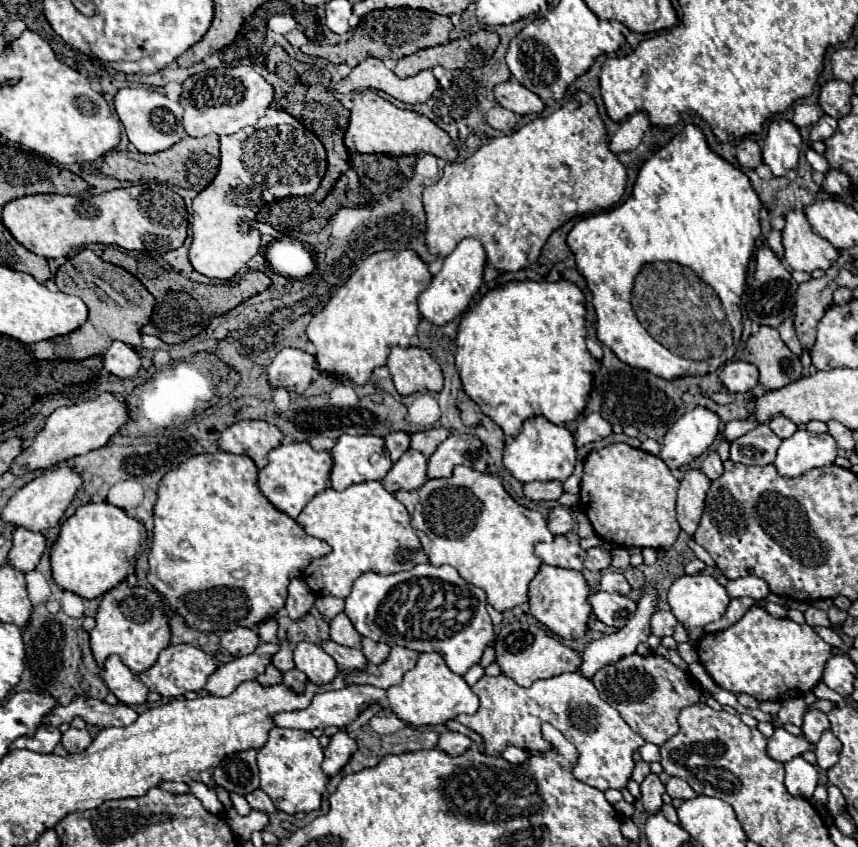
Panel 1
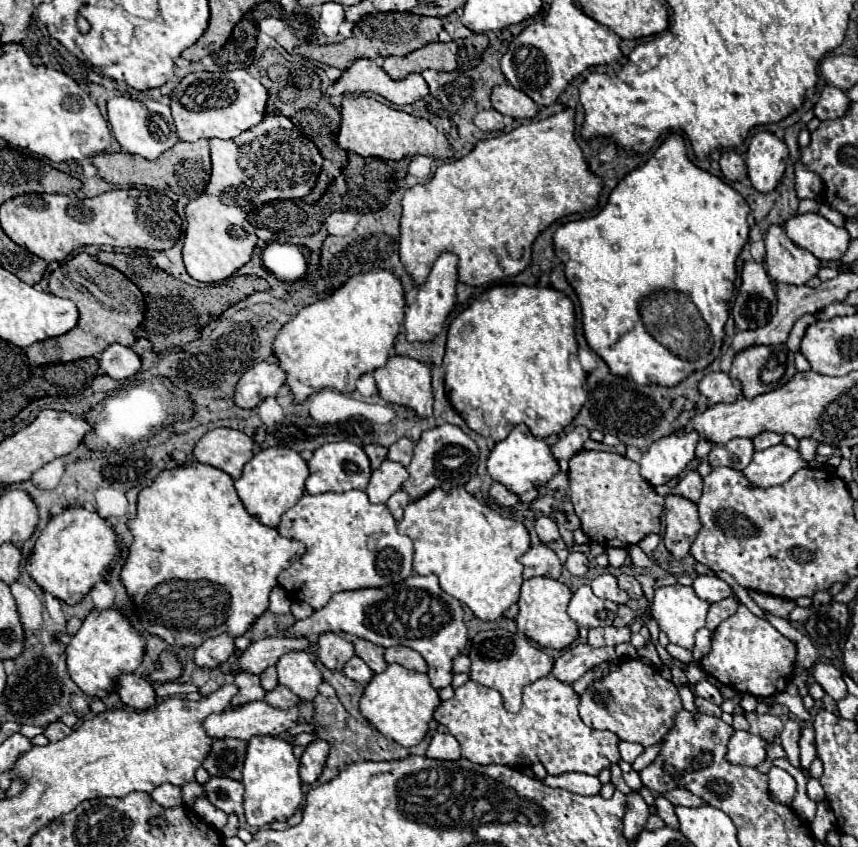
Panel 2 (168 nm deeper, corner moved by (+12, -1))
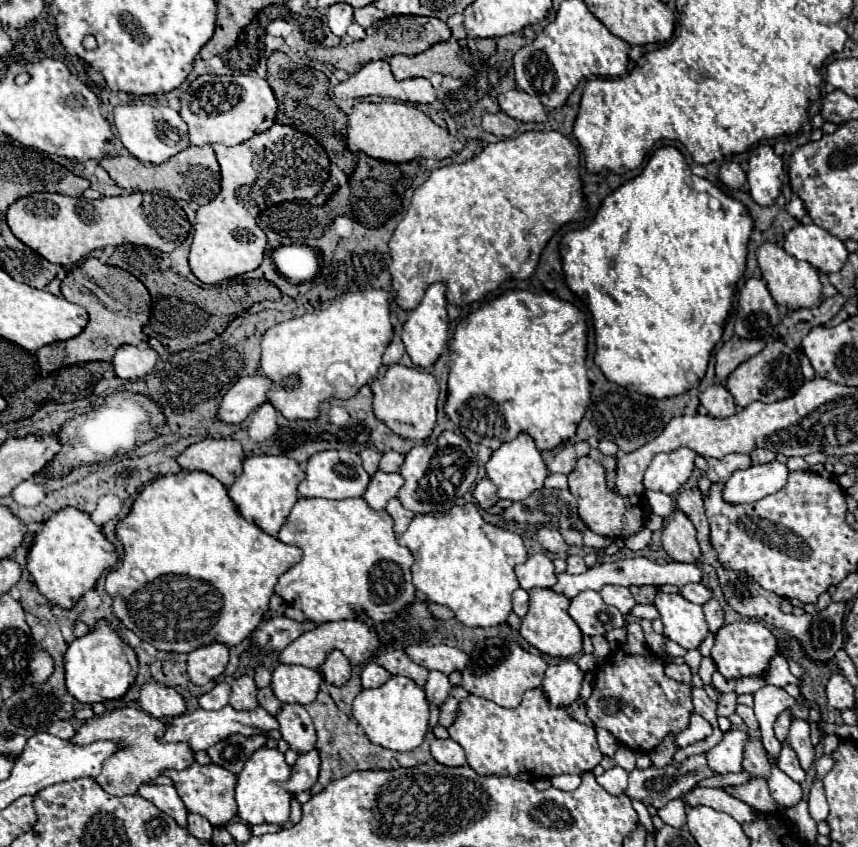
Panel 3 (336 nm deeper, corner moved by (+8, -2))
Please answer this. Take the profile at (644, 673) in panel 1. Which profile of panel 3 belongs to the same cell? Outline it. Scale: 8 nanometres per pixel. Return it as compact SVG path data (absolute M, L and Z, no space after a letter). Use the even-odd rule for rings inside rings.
M637 621L627 625L627 641L597 671L597 685L585 705L595 727L609 729L621 745L639 753L649 753L665 735L683 731L693 713L689 685L677 683L663 673L663 663L647 649Z

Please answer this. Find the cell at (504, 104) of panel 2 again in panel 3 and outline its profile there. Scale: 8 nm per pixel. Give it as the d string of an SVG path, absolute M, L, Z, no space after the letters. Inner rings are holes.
M511 89L507 93L501 93L497 99L499 99L501 111L505 111L509 117L515 117L525 123L547 121L547 111L541 105L541 101L537 97L531 97L529 93L523 93L521 89Z

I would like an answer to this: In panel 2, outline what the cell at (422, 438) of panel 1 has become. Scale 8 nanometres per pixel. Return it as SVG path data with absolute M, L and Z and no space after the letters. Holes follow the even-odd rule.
M401 438L397 440L395 444L389 446L389 452L387 452L387 458L393 460L393 462L399 462L403 466L407 466L411 462L411 456L413 456L413 442L409 438Z

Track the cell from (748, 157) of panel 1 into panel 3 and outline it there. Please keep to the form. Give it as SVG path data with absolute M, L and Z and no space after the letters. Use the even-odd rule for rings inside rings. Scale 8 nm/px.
M725 161L719 169L719 177L721 177L723 185L727 185L729 189L743 189L745 183L747 183L745 171L735 161Z

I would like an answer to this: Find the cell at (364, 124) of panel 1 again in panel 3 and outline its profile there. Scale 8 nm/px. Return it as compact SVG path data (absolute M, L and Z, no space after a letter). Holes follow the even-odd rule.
M357 101L353 111L349 113L347 123L347 147L355 153L365 153L373 159L391 161L391 163L405 163L411 159L433 157L433 159L447 159L457 155L463 149L463 143L453 137L447 129L435 125L431 117L421 113L411 103L367 103Z

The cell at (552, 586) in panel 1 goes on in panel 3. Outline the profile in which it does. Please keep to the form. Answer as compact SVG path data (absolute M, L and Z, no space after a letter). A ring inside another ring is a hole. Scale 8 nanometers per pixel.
M531 589L529 591L529 611L521 619L519 633L521 637L539 649L541 653L547 653L551 657L573 657L581 651L581 629L575 625L575 621L567 613L569 599L563 593L555 593L553 589Z

